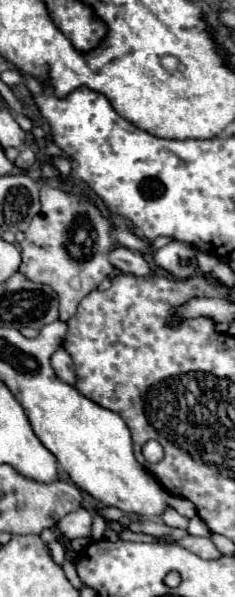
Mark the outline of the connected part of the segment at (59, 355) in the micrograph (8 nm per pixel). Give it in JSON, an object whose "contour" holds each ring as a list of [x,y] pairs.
{"contour":[[[62,347],[52,355],[52,367],[54,367],[54,371],[56,371],[56,375],[58,375],[60,381],[64,381],[68,385],[76,383],[76,373],[74,373],[72,357]]]}

